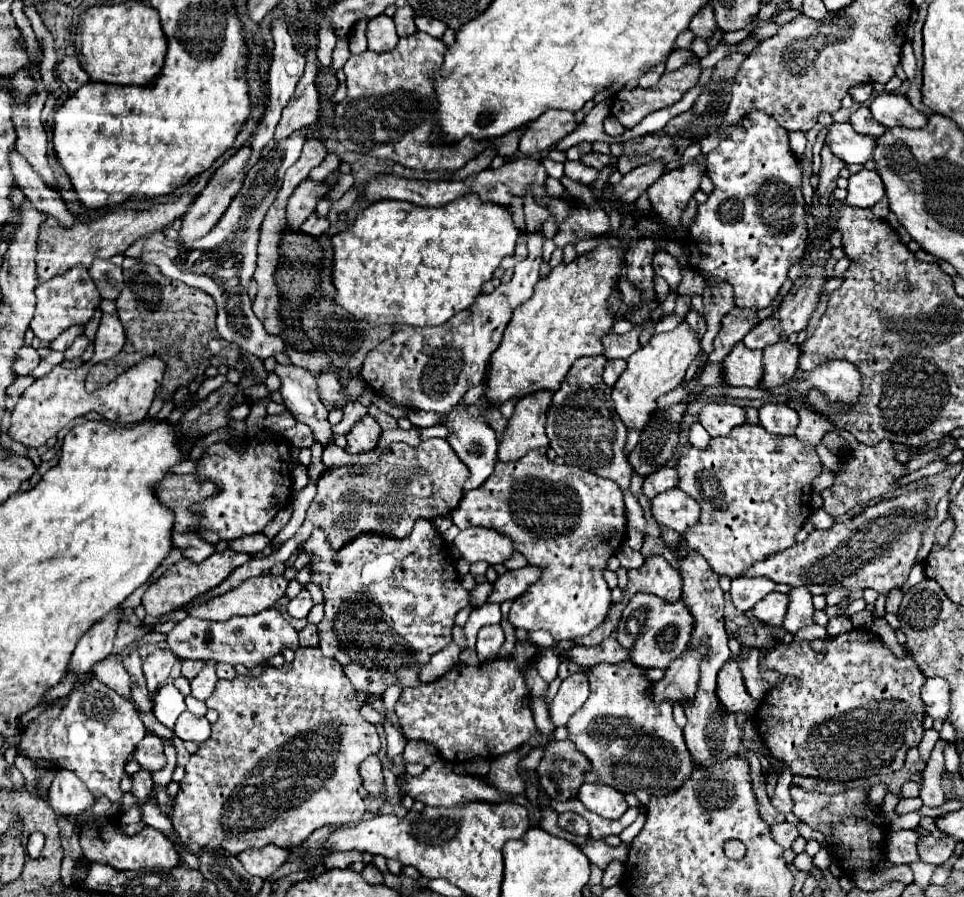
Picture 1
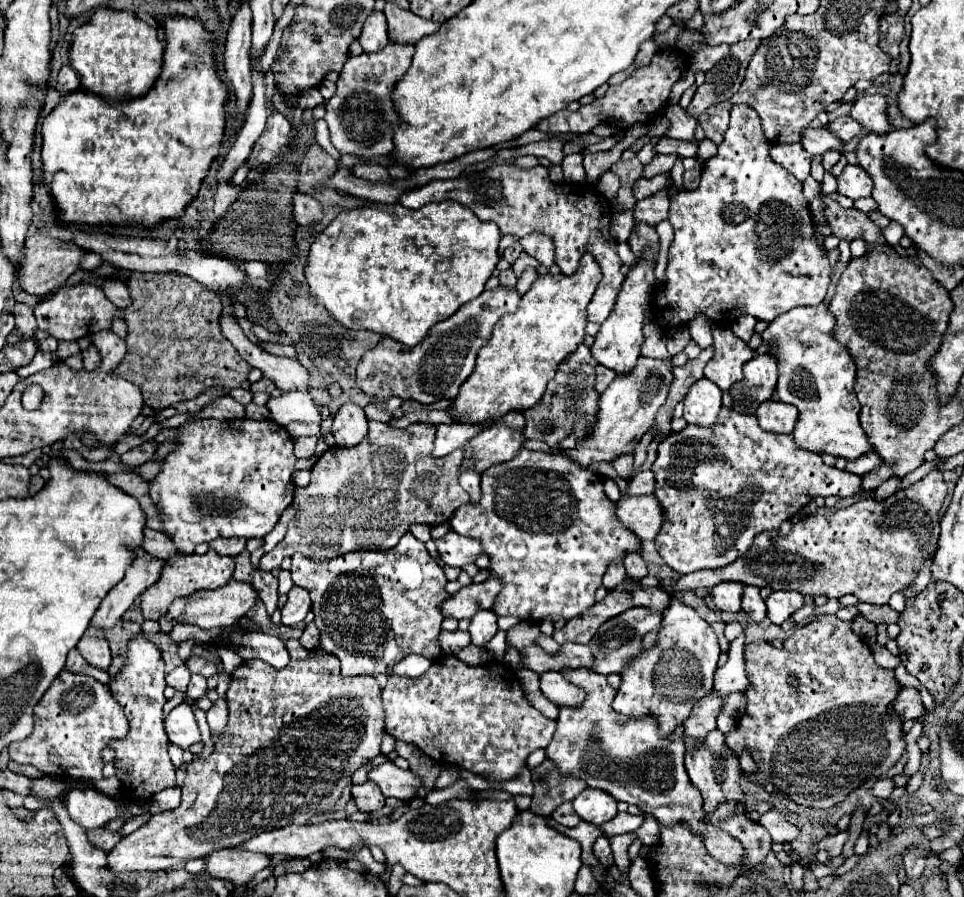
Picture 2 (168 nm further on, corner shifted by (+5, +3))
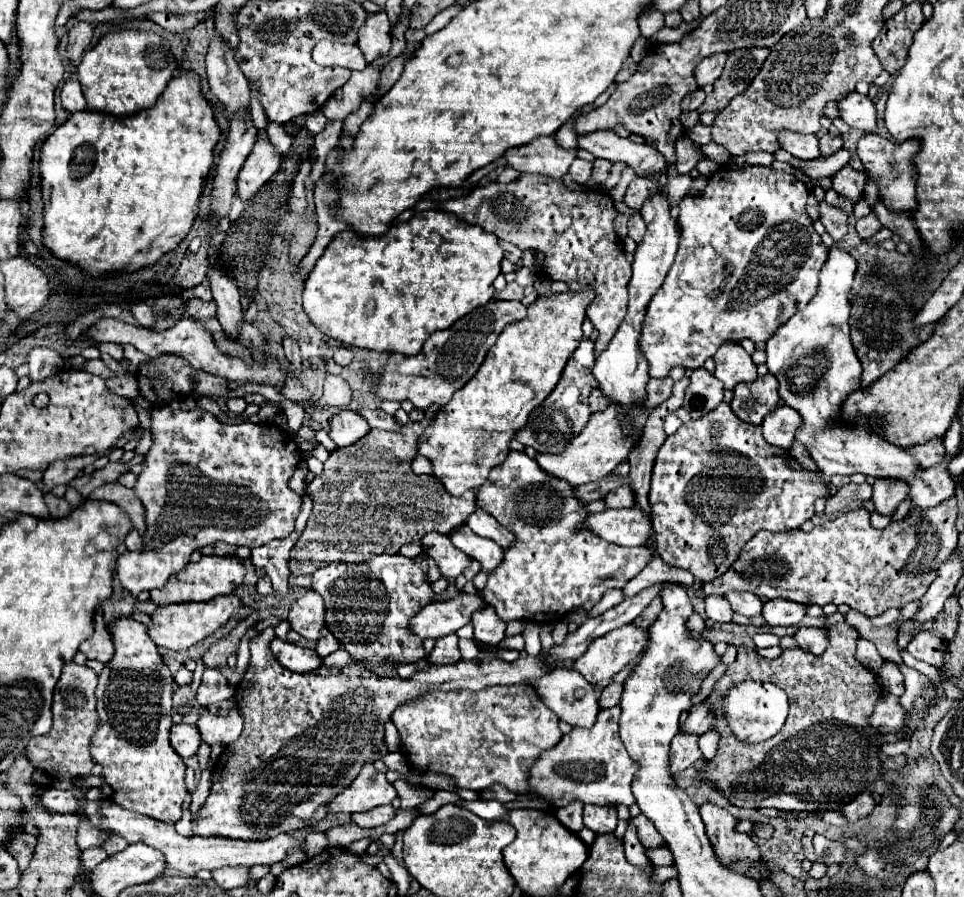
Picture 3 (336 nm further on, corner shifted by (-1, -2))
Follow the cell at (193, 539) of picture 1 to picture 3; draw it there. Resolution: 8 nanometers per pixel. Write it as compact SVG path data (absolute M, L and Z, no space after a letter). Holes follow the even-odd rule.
M132 529L130 533L128 533L128 537L126 537L126 547L130 549L130 551L138 551L138 549L144 549L144 541L142 541L142 535L136 531L136 529Z

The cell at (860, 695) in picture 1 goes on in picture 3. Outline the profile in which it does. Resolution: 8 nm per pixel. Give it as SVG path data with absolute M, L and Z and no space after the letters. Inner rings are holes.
M834 623L826 627L828 647L822 655L812 655L800 647L786 649L778 659L764 659L756 653L756 649L738 647L738 657L722 679L714 685L710 693L710 703L714 705L714 713L718 717L714 729L720 731L720 747L716 757L706 767L706 777L724 791L730 803L738 807L776 807L780 811L794 811L794 813L826 813L830 809L840 811L848 805L858 793L872 791L874 783L882 777L882 761L880 761L880 745L882 741L880 731L872 727L870 715L874 711L876 701L882 695L882 687L876 681L876 675L866 669L856 659L856 637L858 631L848 623ZM744 681L770 681L778 685L790 699L790 715L784 727L770 739L762 743L746 743L740 741L732 729L726 725L724 719L724 695L732 685L740 685Z

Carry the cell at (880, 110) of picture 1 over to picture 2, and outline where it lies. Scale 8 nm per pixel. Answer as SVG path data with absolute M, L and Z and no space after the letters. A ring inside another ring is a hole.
M862 94L854 100L850 116L870 132L886 134L890 132L886 116L886 98L880 94Z

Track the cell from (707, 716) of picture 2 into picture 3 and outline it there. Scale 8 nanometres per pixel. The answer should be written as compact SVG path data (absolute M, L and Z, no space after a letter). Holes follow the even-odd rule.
M678 733L672 739L672 749L670 749L670 771L674 771L674 775L678 771L684 771L688 767L692 767L698 759L702 759L702 751L698 747L700 735L686 735L686 733Z

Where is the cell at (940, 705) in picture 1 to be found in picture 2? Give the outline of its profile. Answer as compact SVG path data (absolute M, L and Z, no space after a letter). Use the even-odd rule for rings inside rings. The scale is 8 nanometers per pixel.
M902 688L896 696L896 702L892 702L892 708L896 710L896 714L900 714L902 720L914 720L924 714L922 696L914 688Z

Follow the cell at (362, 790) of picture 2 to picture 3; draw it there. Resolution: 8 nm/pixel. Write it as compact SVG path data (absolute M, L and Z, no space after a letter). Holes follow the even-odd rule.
M378 805L378 807L370 809L370 811L354 813L354 815L352 815L352 821L354 821L358 827L372 829L372 827L380 827L380 825L388 823L392 817L394 817L394 807L392 807L392 805Z

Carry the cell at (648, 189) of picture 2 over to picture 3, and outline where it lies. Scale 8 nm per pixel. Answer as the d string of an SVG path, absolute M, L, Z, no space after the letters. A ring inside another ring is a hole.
M634 179L630 185L628 185L628 191L624 195L624 203L630 207L630 209L640 209L646 199L650 199L654 193L656 193L656 185L648 179Z

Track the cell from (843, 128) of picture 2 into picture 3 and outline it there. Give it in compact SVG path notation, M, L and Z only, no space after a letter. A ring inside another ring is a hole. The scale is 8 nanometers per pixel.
M826 133L826 135L820 137L820 151L822 151L824 157L826 157L826 155L832 155L832 153L836 153L836 151L842 147L842 143L844 143L842 135L832 137L830 133Z

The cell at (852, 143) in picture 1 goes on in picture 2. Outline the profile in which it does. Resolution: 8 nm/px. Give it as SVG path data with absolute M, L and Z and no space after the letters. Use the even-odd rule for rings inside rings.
M806 128L800 144L810 156L822 156L828 150L842 152L842 142L824 128Z

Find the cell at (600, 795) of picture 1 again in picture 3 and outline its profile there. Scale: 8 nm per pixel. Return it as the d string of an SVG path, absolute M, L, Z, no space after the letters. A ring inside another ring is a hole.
M584 805L584 825L586 825L588 829L592 829L596 835L614 833L616 823L618 823L616 807Z

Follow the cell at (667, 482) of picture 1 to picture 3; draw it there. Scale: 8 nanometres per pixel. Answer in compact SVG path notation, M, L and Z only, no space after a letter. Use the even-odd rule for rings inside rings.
M628 485L616 487L616 489L610 491L604 499L606 499L606 505L608 505L608 507L616 507L616 509L622 509L622 507L634 507L634 505L636 505L634 491L632 491L632 487L628 487Z

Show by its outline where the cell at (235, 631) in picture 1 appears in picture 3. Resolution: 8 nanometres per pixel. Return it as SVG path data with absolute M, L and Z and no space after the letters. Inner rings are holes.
M338 649L338 651L334 651L332 655L328 655L328 657L322 657L322 665L324 667L342 667L342 665L347 665L350 663L355 663L350 659L350 655L346 655L342 649Z

